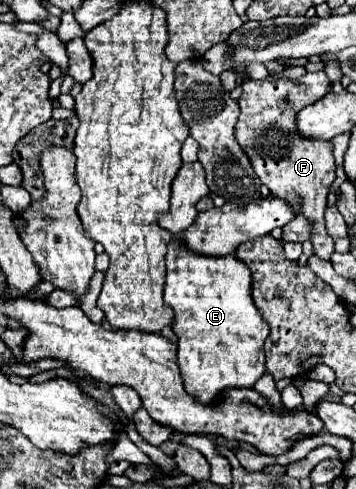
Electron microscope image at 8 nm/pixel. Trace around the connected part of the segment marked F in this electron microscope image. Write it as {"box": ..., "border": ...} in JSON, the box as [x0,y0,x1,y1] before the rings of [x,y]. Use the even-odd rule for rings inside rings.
{"box":[237,73,335,261],"border":[[[307,73],[305,77],[291,81],[279,77],[267,77],[261,81],[247,79],[241,83],[243,95],[239,99],[241,115],[237,121],[237,141],[243,151],[249,155],[255,173],[259,175],[261,183],[269,187],[271,195],[287,201],[297,215],[303,215],[311,223],[311,243],[313,251],[319,259],[329,261],[335,253],[335,241],[325,229],[325,207],[329,187],[335,181],[335,161],[331,153],[331,143],[323,145],[323,141],[315,141],[315,145],[307,145],[303,137],[295,133],[295,113],[305,105],[319,101],[325,93],[329,93],[331,83],[327,75],[321,73]]]}

